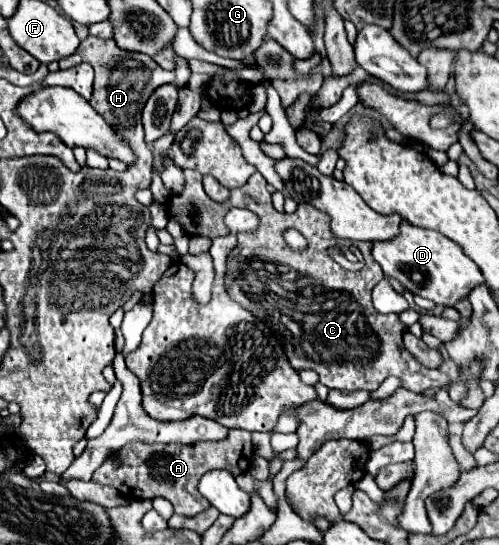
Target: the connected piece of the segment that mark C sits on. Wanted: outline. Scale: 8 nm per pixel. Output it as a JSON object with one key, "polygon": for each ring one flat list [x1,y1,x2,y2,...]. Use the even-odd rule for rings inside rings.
{"polygon":[[256,171,256,173,248,179,248,183,242,187,242,193,244,193,244,199,250,197,250,203,246,203,246,207,250,205,250,209,260,217,260,227,258,227,258,233,240,233,240,235,238,235,238,245,236,245,236,249,232,249,232,255,228,255,228,261,226,261,224,287,226,287,228,295,230,295,234,301,238,301,244,309,250,309,252,315,256,315,260,321,268,323,268,327,280,337,282,347,284,347,284,353,286,353,286,357,288,357,288,361,292,363,294,369,312,369,312,371,318,373,322,385,326,385,326,387,330,387,330,389,340,389,340,391,358,391,358,389,374,391,374,389,376,389,388,375,396,375,396,377,400,377,400,379,402,379,402,387,408,389,408,391,412,391,412,393,422,393,422,391,428,389,428,387,446,387,446,385,448,385,448,377,446,377,444,373,440,373,438,369,428,369,428,367,420,365,420,363,418,363,418,361,416,361,416,359,402,347,402,333,404,333,406,327,400,323,398,315,380,315,380,313,372,307,370,293,372,293,374,285,382,281,384,273,382,273,380,265,378,265,378,263,372,259,372,255,370,255,370,243,354,243,354,245,362,251,362,255,364,255,364,263,366,263,364,269,360,269,358,273,354,273,354,271,346,271,346,269,342,269,334,259,330,259,330,255,326,253,326,249,334,245,334,237,332,237,332,233,330,233,330,225,328,225,330,219,328,219,324,213,320,213,320,211,316,211,314,207,310,207,310,203,300,203,298,209,296,209,294,213,278,213,278,211,272,207,270,193,268,193,268,189,266,189,266,181,264,181,264,177,262,177,258,171],[288,227,300,229,300,233,304,233,304,237,308,237,308,243,310,243,310,247,308,247,308,257,302,257,300,253,294,253,294,251,284,243,284,239,282,239,282,231,288,229]]}

